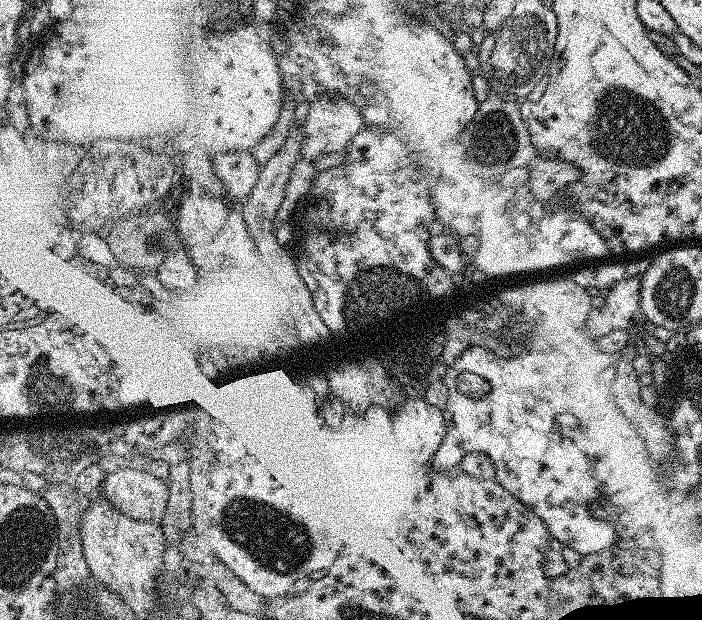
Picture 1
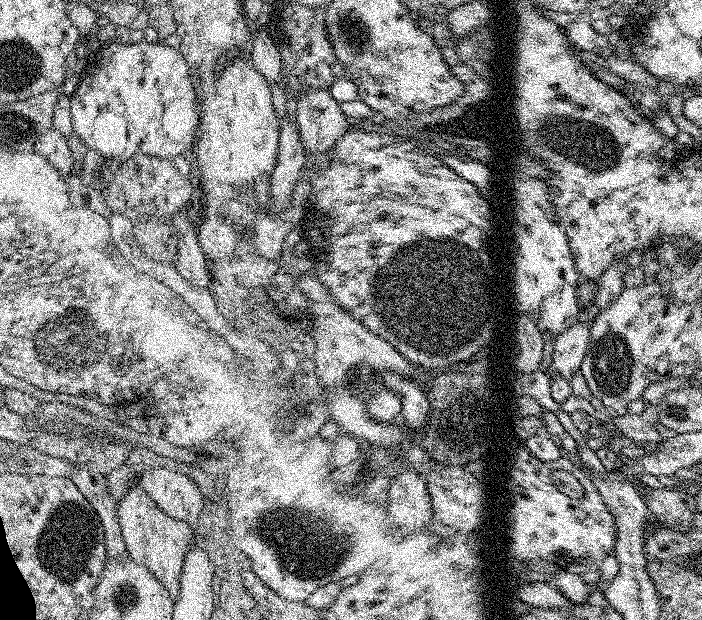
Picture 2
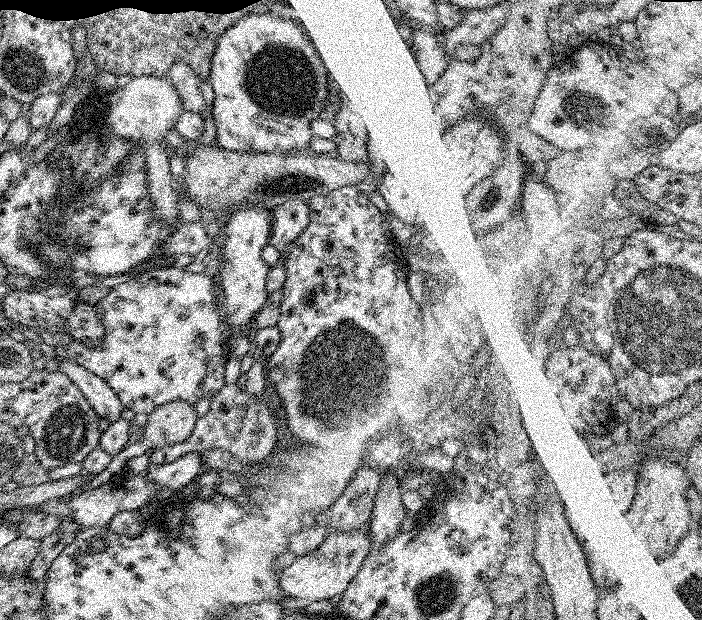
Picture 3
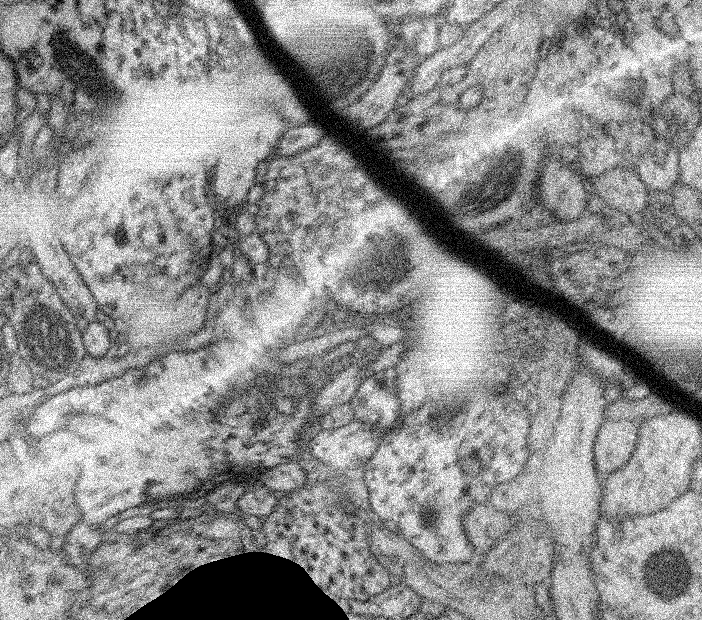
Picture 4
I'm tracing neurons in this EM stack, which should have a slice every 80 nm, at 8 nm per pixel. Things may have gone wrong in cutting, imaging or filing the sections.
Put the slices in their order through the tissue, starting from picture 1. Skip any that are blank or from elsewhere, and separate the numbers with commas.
1, 2, 3, 4

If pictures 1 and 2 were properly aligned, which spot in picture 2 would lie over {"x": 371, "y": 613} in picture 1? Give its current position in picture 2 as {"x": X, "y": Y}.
{"x": 403, "y": 619}

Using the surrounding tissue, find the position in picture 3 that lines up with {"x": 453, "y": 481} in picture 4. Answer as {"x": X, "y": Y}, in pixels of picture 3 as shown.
{"x": 449, "y": 565}

